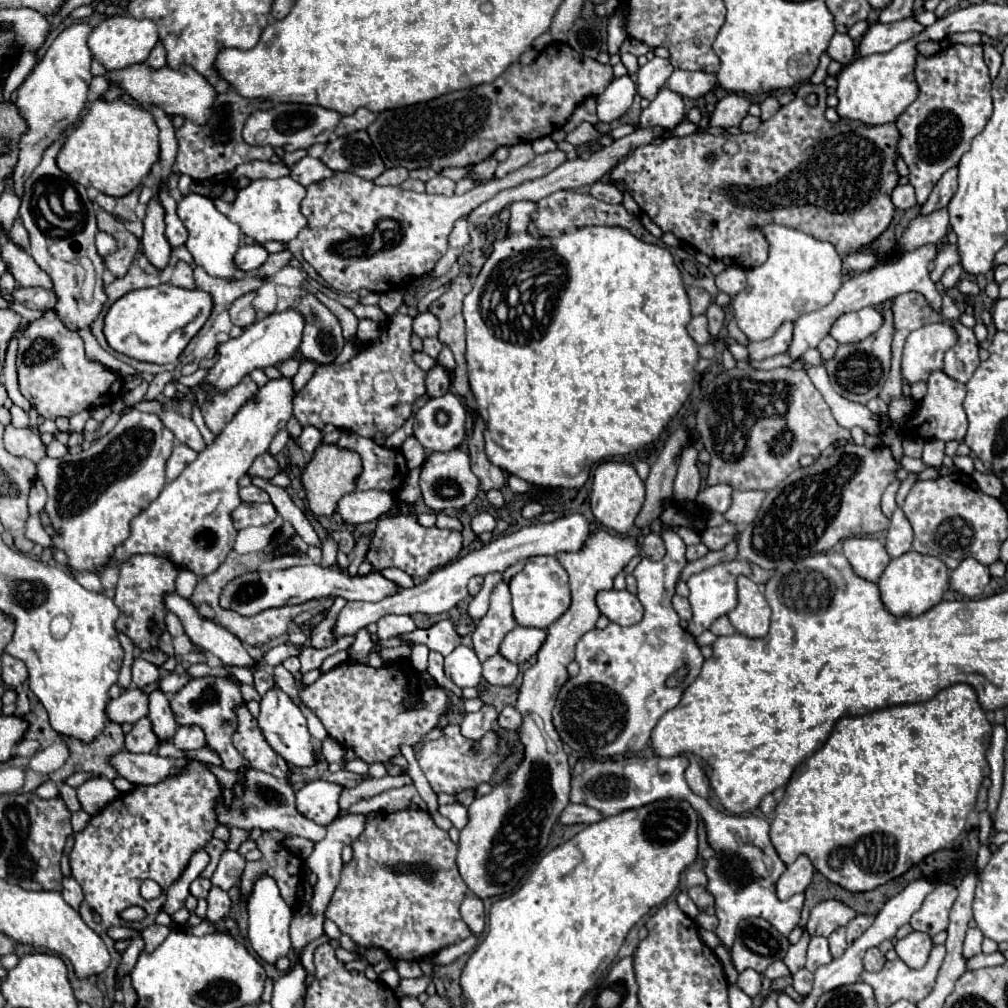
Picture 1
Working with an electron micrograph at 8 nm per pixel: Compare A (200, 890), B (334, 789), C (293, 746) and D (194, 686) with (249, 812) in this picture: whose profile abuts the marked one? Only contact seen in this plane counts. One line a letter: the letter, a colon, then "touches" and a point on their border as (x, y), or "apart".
A: apart
B: touches (304, 814)
C: apart
D: touches (233, 770)

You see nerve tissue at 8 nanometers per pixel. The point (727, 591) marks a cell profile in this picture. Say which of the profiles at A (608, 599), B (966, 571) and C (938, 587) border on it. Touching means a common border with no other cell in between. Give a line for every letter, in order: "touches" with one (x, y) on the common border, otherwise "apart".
A: apart
B: apart
C: apart

